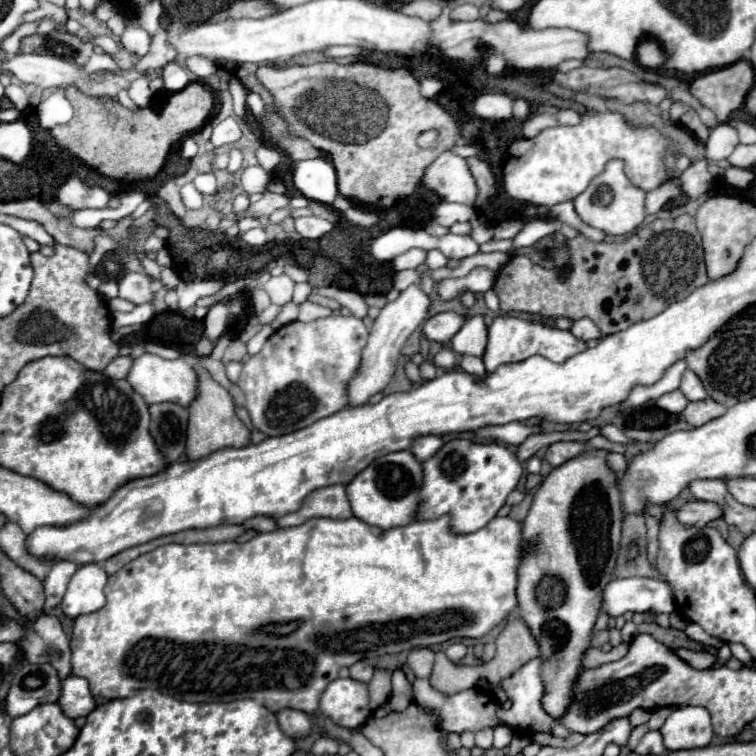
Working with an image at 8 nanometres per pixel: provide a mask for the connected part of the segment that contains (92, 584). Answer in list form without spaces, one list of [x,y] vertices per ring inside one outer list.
[[[84,564],[78,568],[78,572],[72,576],[66,596],[62,600],[62,612],[68,618],[78,618],[82,614],[90,614],[100,610],[104,600],[104,584],[106,584],[106,572],[100,564]]]

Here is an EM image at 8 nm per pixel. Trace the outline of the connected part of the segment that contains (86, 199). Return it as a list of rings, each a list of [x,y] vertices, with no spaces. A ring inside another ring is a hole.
[[[78,176],[68,178],[58,192],[58,202],[70,210],[86,210],[86,208],[106,208],[108,200],[112,198],[110,192],[104,188],[84,182]]]

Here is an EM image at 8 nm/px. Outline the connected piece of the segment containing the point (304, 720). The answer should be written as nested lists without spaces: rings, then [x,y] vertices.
[[[286,708],[282,712],[276,712],[276,716],[278,716],[278,722],[280,722],[282,732],[286,732],[290,738],[298,740],[298,738],[308,738],[310,736],[312,724],[310,724],[308,714]]]

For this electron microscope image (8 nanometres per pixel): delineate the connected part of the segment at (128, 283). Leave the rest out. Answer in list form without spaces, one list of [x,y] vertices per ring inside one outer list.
[[[126,272],[118,280],[118,288],[120,288],[118,296],[132,302],[134,306],[154,302],[156,292],[152,292],[150,286],[152,286],[152,282],[148,280],[148,276],[136,274],[136,272]]]

